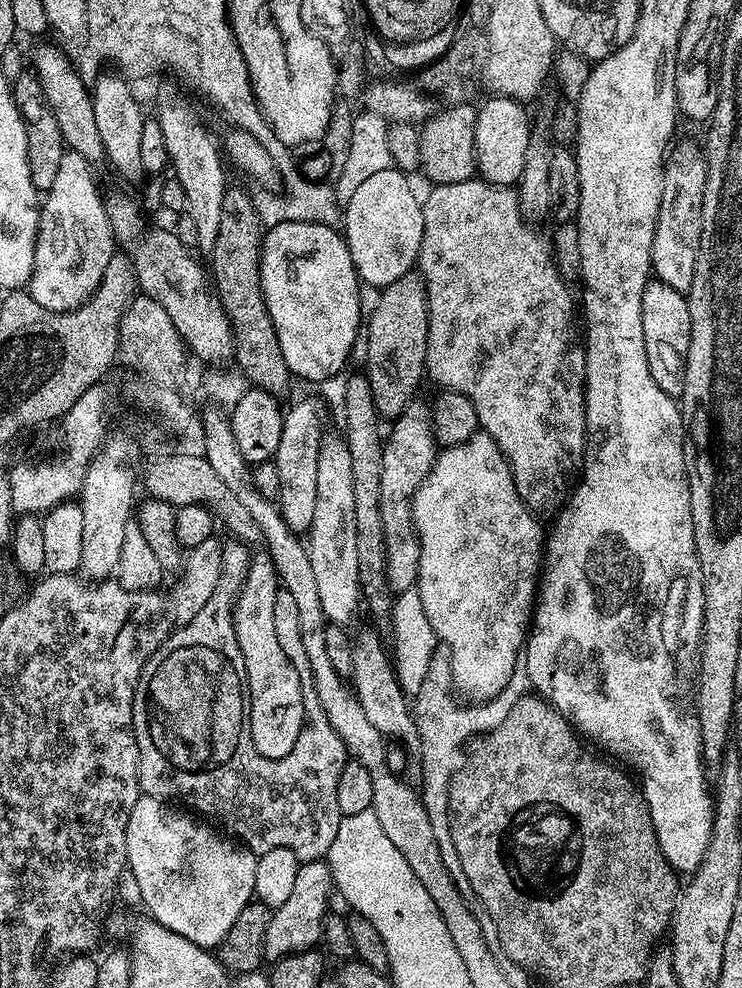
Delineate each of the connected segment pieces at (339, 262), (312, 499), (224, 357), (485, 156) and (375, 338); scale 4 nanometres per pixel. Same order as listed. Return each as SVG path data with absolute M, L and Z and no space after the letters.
M286 219L279 223L265 231L264 241L260 244L260 285L266 298L266 310L270 314L270 322L274 322L278 346L282 346L282 358L286 358L289 373L304 380L328 380L343 370L356 344L356 335L359 332L361 335L362 281L350 258L348 243L333 225Z
M300 400L292 409L289 407L285 411L282 422L282 439L278 441L278 450L274 457L280 479L278 507L286 526L290 526L297 534L307 533L314 522L314 506L318 502L318 454L320 453L320 443L323 442L325 435L324 408L318 401Z
M120 192L114 193L113 196L105 195L104 209L106 210L106 218L110 220L112 237L116 239L117 245L127 253L129 260L132 261L139 291L143 295L154 298L154 302L158 302L162 306L162 310L166 310L166 314L170 314L170 322L174 322L174 326L184 342L185 349L195 359L197 356L198 359L205 360L206 363L210 364L208 366L227 365L233 359L236 351L236 340L232 337L232 324L228 320L226 310L222 306L222 302L216 297L213 285L206 275L205 265L203 268L191 256L193 253L190 248L179 241L175 231L168 229L167 232L164 228L144 229L140 208L130 197L123 196Z
M492 94L484 105L476 108L476 125L474 126L474 150L476 151L476 170L490 184L515 185L522 174L522 166L526 166L526 146L534 131L533 125L528 125L528 112L523 103L511 96Z
M413 270L379 289L376 305L366 316L368 345L364 356L368 359L366 375L370 382L376 410L384 418L395 418L417 395L420 379L425 379L426 338L428 337L428 295L425 279Z

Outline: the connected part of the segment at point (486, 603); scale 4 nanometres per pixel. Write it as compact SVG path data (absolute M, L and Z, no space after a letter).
M477 430L473 436L466 438L466 442L445 448L437 455L430 474L426 476L426 482L422 482L422 486L418 486L412 499L412 521L420 543L418 578L415 589L421 595L422 608L425 610L430 626L433 627L437 641L446 643L453 648L452 686L468 702L487 702L499 697L503 693L504 687L510 682L511 675L514 674L515 658L517 658L520 648L525 647L526 637L530 631L530 621L538 599L538 581L542 575L546 532L545 529L540 529L541 521L522 502L522 498L514 486L510 466L502 454L498 442L494 442L494 438L490 438L490 434L486 434L483 430Z

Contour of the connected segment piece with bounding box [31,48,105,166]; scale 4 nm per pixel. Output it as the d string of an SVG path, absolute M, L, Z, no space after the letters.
M60 48L38 49L32 56L32 64L34 74L48 99L50 110L54 110L54 118L58 118L58 126L62 130L65 145L71 151L82 154L82 158L86 158L89 164L99 165L99 160L105 159L104 147L102 137L98 134L98 125L94 122L92 94L85 77L81 75L77 67L75 70Z

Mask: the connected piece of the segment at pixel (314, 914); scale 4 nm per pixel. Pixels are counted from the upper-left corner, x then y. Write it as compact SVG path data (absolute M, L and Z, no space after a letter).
M327 859L310 860L301 863L291 893L282 902L282 906L272 909L270 926L266 926L264 959L275 962L295 952L305 952L307 948L316 948L324 935L324 917L330 911L328 895L333 895L332 871Z

